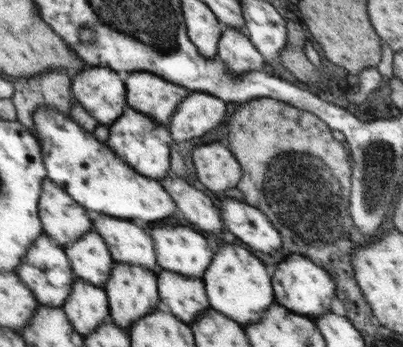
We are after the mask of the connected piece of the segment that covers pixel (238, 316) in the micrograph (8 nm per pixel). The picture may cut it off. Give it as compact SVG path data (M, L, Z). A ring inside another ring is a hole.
M225 243L216 249L213 261L202 278L212 307L231 315L231 319L241 325L259 321L273 303L273 285L263 263L233 243Z

